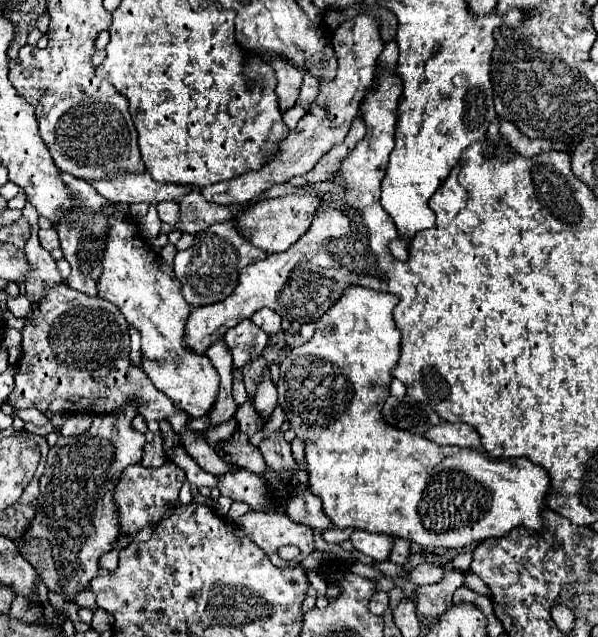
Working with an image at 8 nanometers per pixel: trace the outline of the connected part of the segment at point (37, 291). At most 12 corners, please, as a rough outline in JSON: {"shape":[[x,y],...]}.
{"shape":[[26,200],[22,210],[30,224],[24,246],[26,294],[30,302],[42,288],[62,282],[56,260],[38,240],[38,212]]}

